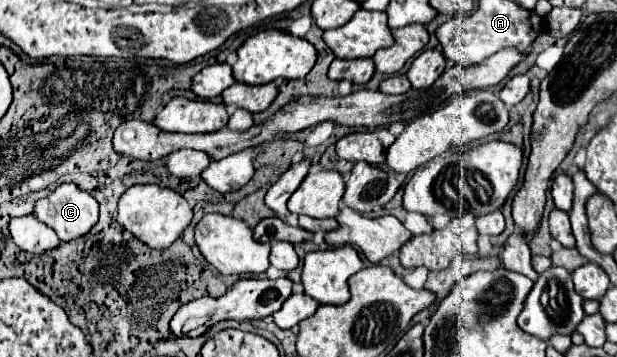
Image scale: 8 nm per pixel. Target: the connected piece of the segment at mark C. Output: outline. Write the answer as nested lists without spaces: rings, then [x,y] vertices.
[[[61,184],[35,204],[35,216],[51,226],[63,242],[81,238],[99,220],[99,204],[75,184]]]

